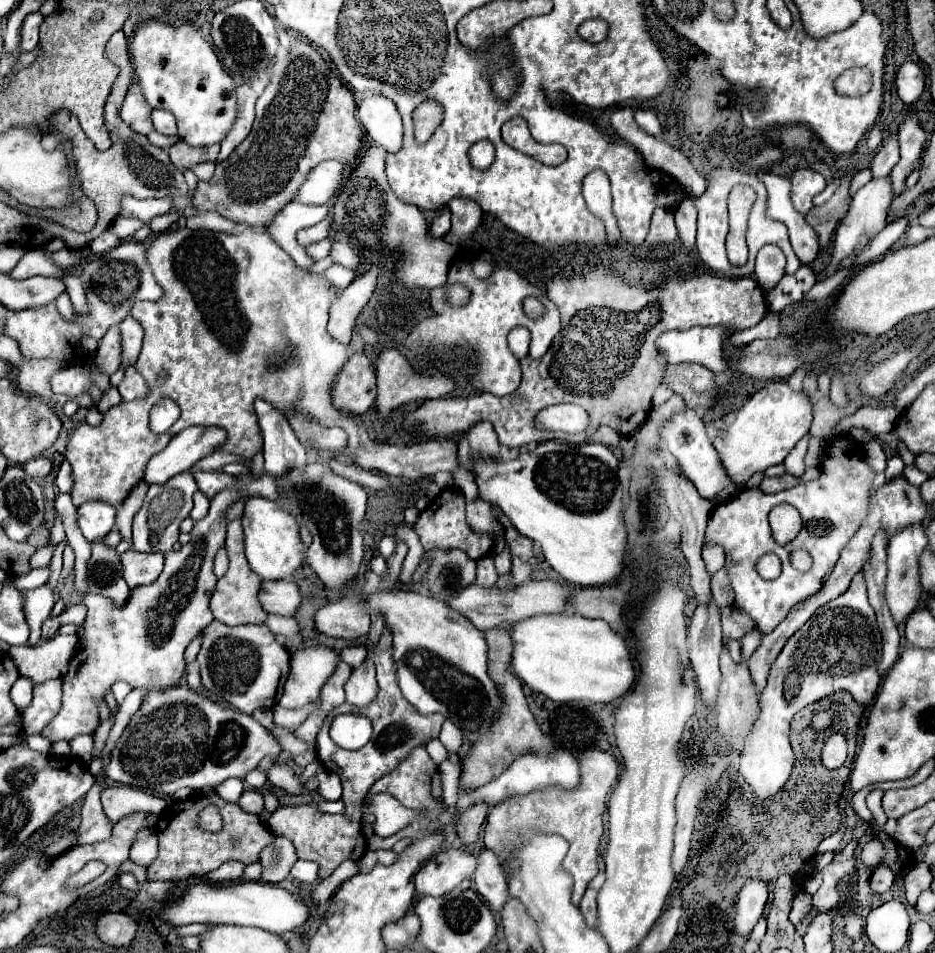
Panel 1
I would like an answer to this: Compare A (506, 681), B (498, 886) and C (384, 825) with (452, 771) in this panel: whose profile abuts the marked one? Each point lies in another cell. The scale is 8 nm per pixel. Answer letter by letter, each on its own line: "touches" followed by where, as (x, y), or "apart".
A: touches (458, 780)
B: apart
C: apart

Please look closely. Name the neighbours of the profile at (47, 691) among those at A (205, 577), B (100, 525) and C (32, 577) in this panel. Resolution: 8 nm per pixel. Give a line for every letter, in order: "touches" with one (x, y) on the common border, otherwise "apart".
A: touches (60, 707)
B: apart
C: apart

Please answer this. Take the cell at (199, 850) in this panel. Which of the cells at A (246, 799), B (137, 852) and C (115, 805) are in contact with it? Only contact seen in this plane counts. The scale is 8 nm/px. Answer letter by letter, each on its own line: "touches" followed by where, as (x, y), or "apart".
A: touches (245, 810)
B: touches (157, 846)
C: touches (165, 808)

